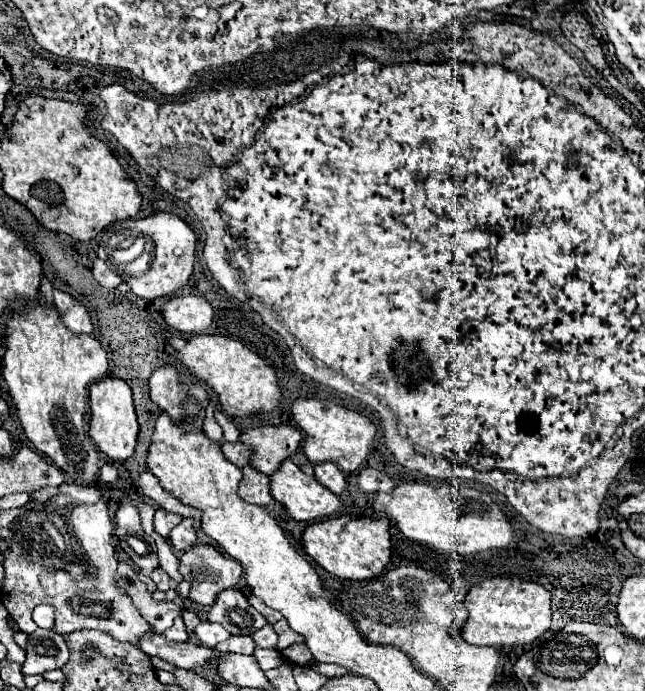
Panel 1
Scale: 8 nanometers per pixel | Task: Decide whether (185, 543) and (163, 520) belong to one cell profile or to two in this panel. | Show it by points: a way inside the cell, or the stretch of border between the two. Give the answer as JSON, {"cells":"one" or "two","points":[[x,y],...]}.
{"cells":"two","points":[[169,540],[170,532],[184,518]]}

